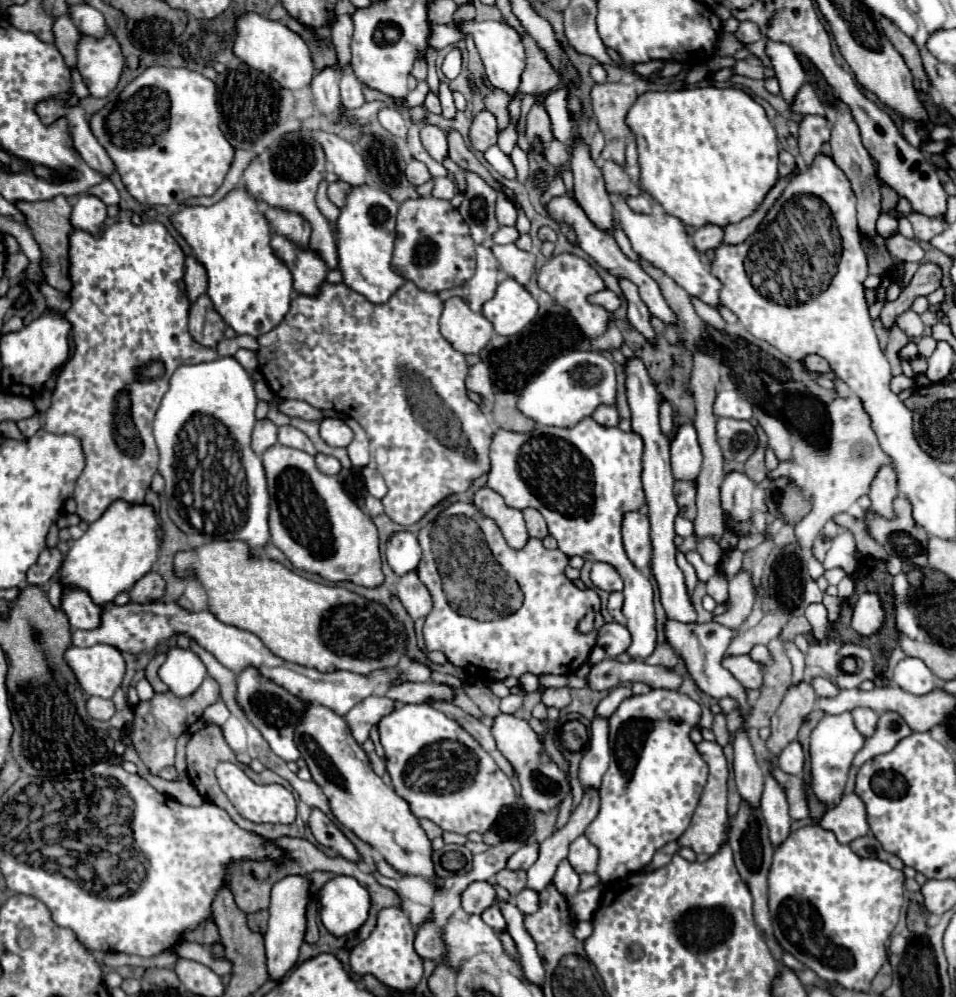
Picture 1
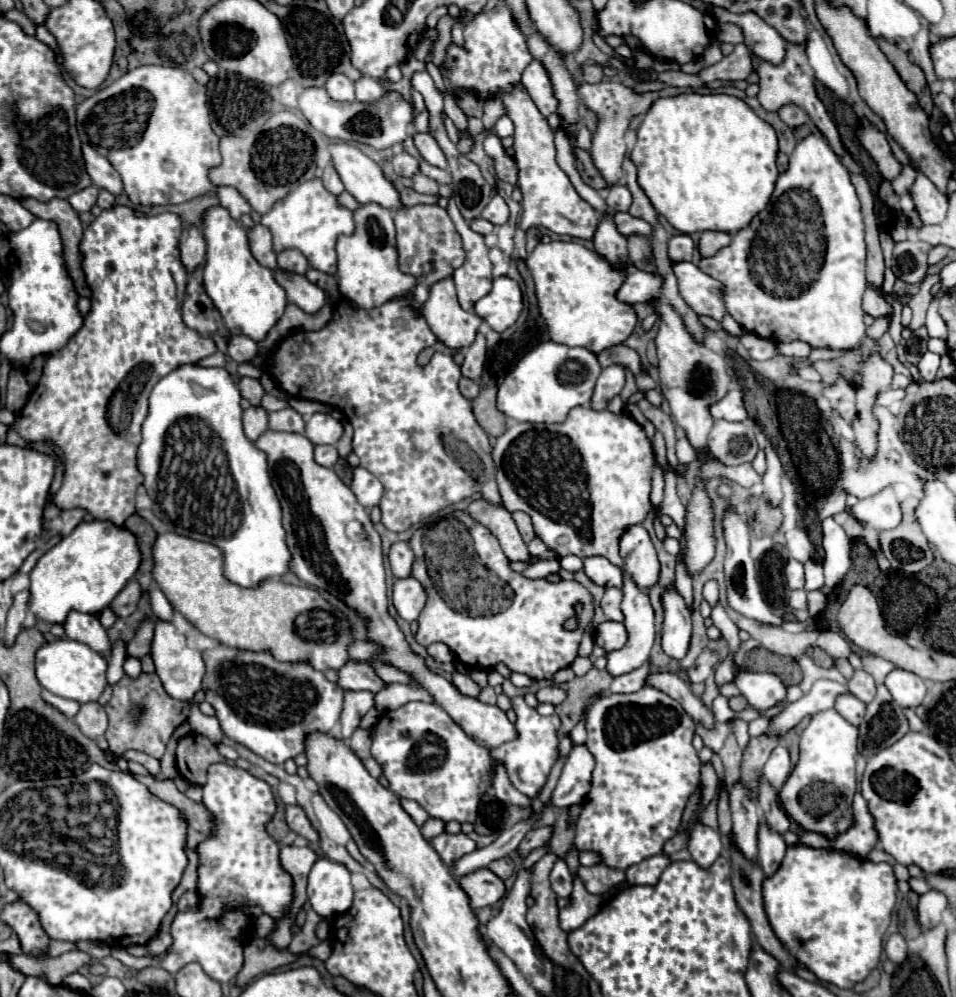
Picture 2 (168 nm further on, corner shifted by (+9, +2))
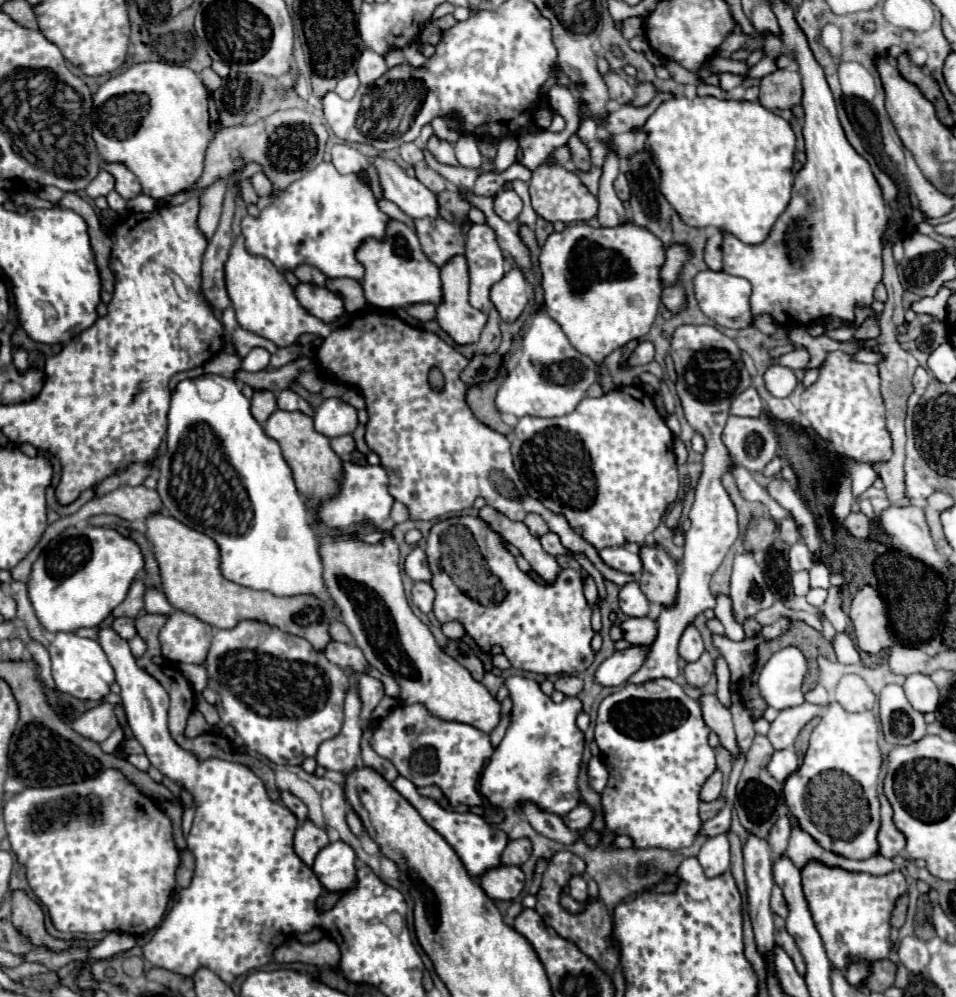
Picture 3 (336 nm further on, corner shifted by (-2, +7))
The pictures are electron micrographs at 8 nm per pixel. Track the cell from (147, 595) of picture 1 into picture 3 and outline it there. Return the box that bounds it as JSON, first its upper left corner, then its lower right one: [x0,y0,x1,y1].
[112,575,144,617]

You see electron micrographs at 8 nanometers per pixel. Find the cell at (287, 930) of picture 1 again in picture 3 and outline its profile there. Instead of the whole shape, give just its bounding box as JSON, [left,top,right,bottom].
[294,819,328,867]

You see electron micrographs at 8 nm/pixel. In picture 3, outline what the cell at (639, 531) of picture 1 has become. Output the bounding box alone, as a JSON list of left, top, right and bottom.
[640,547,678,605]

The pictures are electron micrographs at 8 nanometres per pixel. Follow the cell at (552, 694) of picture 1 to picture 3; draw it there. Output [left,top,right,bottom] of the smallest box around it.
[554,675,582,697]

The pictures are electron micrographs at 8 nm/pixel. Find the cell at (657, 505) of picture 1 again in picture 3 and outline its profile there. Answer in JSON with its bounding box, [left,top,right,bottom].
[678,625,704,661]

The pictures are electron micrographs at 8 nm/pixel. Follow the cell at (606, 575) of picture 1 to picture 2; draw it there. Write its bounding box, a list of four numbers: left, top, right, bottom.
[585,556,623,588]

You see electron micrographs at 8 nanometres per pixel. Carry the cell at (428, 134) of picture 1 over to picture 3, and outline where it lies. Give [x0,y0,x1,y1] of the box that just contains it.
[426,135,458,165]

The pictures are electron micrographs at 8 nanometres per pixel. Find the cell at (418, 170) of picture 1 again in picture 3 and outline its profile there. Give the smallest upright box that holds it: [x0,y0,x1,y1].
[400,143,424,165]

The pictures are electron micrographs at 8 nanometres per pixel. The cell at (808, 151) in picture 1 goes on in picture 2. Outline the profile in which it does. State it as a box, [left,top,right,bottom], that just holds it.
[777,104,807,128]

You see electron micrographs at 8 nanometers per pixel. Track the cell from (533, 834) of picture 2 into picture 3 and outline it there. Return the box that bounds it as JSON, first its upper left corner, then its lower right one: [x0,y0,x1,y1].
[562,803,592,831]

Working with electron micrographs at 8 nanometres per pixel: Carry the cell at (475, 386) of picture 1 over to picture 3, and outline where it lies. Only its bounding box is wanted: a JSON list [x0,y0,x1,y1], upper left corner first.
[476,309,502,355]

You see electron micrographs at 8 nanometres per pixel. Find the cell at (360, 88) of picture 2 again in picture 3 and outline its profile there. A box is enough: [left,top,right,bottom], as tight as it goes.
[358,49,388,85]

